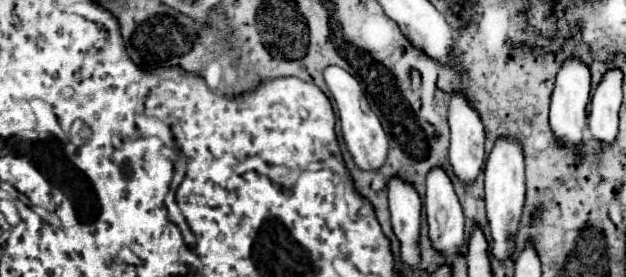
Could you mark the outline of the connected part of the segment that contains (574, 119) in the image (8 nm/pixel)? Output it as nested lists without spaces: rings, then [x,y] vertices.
[[[566,58],[560,72],[556,74],[552,104],[550,104],[550,126],[562,142],[566,142],[566,144],[582,142],[582,130],[588,120],[588,116],[586,116],[588,100],[590,100],[590,70],[588,70],[588,66],[578,58]]]

